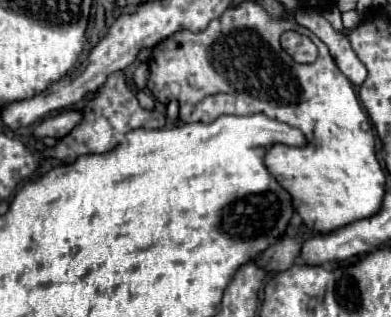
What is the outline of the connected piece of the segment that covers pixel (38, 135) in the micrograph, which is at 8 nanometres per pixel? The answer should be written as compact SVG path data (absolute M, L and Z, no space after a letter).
M66 110L54 118L46 118L40 124L36 124L32 138L36 142L42 138L60 140L66 134L70 134L70 130L74 130L74 126L78 126L78 122L82 122L82 110Z

